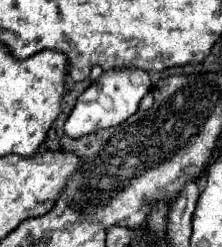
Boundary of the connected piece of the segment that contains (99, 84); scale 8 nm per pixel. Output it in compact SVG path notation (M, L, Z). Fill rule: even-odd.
M130 68L130 70L116 70L116 72L104 72L90 88L86 88L80 98L76 100L76 106L72 110L72 114L68 116L66 124L64 124L64 132L68 136L86 136L94 130L102 130L102 128L110 128L116 126L120 122L124 122L128 116L132 116L138 110L140 100L144 98L144 94L150 90L152 82L148 72L138 70L138 68Z

